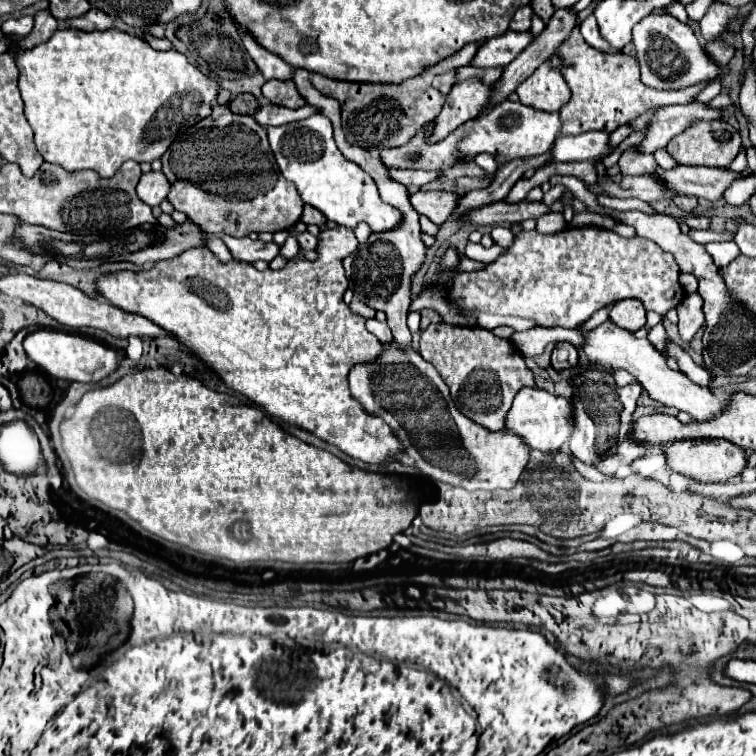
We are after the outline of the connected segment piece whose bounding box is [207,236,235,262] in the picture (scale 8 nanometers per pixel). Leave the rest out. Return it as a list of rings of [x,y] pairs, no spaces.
[[[209,236],[209,244],[207,244],[207,248],[213,250],[213,254],[219,256],[223,262],[231,262],[231,260],[235,260],[233,254],[229,252],[229,248],[225,246],[225,242],[223,242],[219,236]]]

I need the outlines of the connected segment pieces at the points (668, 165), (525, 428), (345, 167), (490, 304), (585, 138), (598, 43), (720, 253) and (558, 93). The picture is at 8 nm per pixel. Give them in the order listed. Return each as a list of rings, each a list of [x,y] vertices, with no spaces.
[[[663,148],[663,150],[657,150],[655,154],[655,160],[657,160],[657,164],[663,168],[663,170],[673,170],[673,166],[677,166],[677,162],[669,156],[669,152]]]
[[[521,388],[517,392],[511,410],[505,418],[505,430],[523,438],[529,448],[537,448],[541,452],[557,452],[569,438],[569,400],[561,396],[553,396],[541,388]]]
[[[323,114],[283,126],[267,126],[267,134],[283,178],[293,182],[301,200],[319,208],[327,220],[347,228],[355,228],[359,222],[367,222],[371,232],[383,232],[399,224],[401,212],[389,204],[383,204],[373,178],[341,154],[333,140],[331,122]]]
[[[581,226],[569,228],[557,234],[539,234],[519,232],[515,236],[513,246],[507,254],[499,256],[495,262],[487,264],[477,272],[453,272],[451,286],[447,296],[451,304],[457,306],[463,318],[477,318],[479,312],[499,314],[499,316],[521,316],[531,318],[539,326],[563,326],[577,328],[591,314],[603,306],[611,306],[625,298],[637,298],[643,302],[645,310],[653,310],[665,316],[671,308],[675,308],[683,300],[683,288],[679,284],[681,270],[677,268],[675,258],[661,250],[657,244],[645,238],[623,238],[613,230],[597,228],[597,226]]]
[[[597,130],[579,136],[559,136],[551,150],[557,162],[599,162],[615,152],[609,144],[609,134]]]
[[[589,14],[581,24],[579,24],[579,30],[581,30],[581,34],[583,34],[583,38],[585,38],[585,42],[587,44],[591,44],[593,48],[597,48],[597,50],[601,50],[601,52],[609,52],[609,46],[601,40],[601,36],[599,36],[599,28],[597,28],[597,21],[594,14]]]
[[[709,242],[709,244],[705,244],[705,248],[713,256],[717,266],[727,266],[733,258],[737,258],[741,254],[735,242]]]
[[[543,64],[533,72],[533,76],[517,86],[517,94],[523,104],[545,112],[559,112],[571,98],[563,74],[553,72],[553,68],[545,68]]]

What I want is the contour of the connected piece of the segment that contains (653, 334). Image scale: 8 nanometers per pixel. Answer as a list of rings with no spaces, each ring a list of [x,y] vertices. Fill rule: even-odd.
[[[662,321],[649,330],[649,336],[647,336],[647,338],[653,342],[655,348],[659,348],[659,352],[663,352],[665,342],[667,342],[667,334],[665,334],[665,328],[663,327]]]

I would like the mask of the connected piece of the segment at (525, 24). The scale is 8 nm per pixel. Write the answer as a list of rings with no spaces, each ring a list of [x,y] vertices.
[[[529,5],[519,8],[511,19],[510,29],[517,32],[529,30],[531,28],[532,14],[533,10]]]

